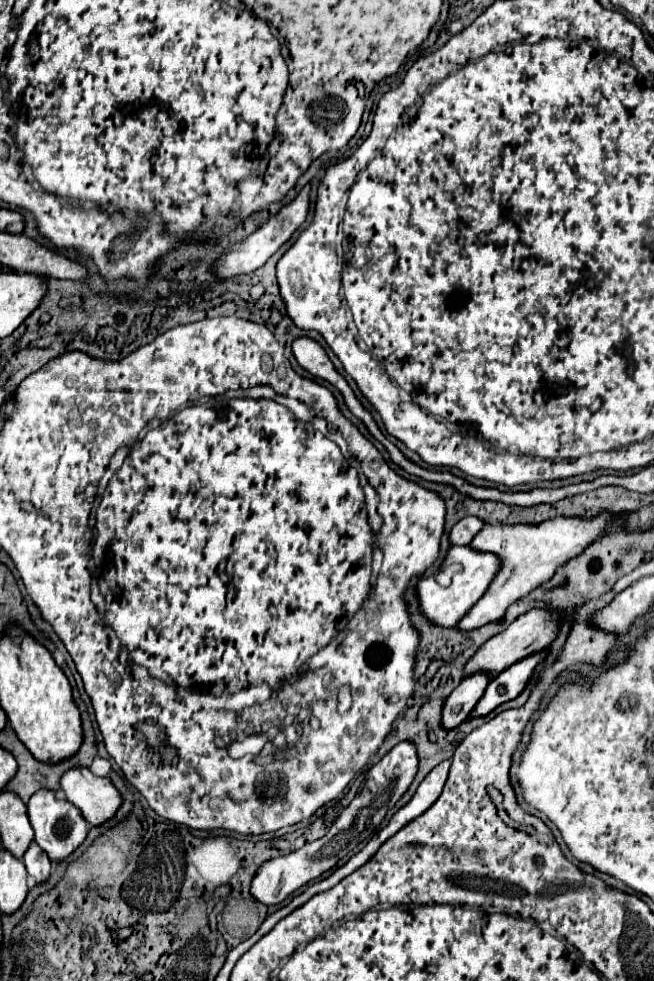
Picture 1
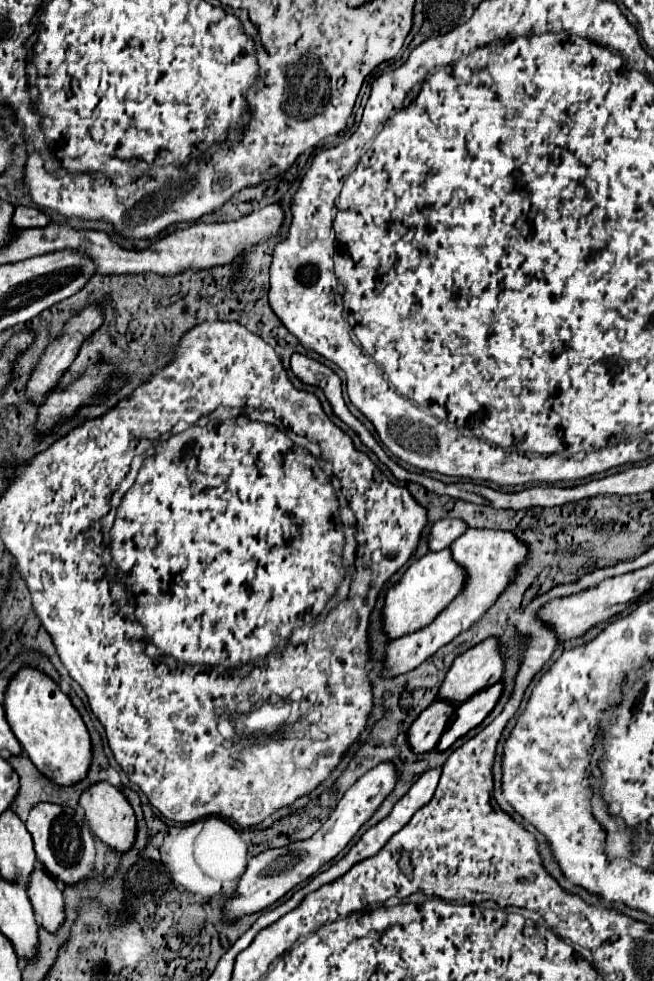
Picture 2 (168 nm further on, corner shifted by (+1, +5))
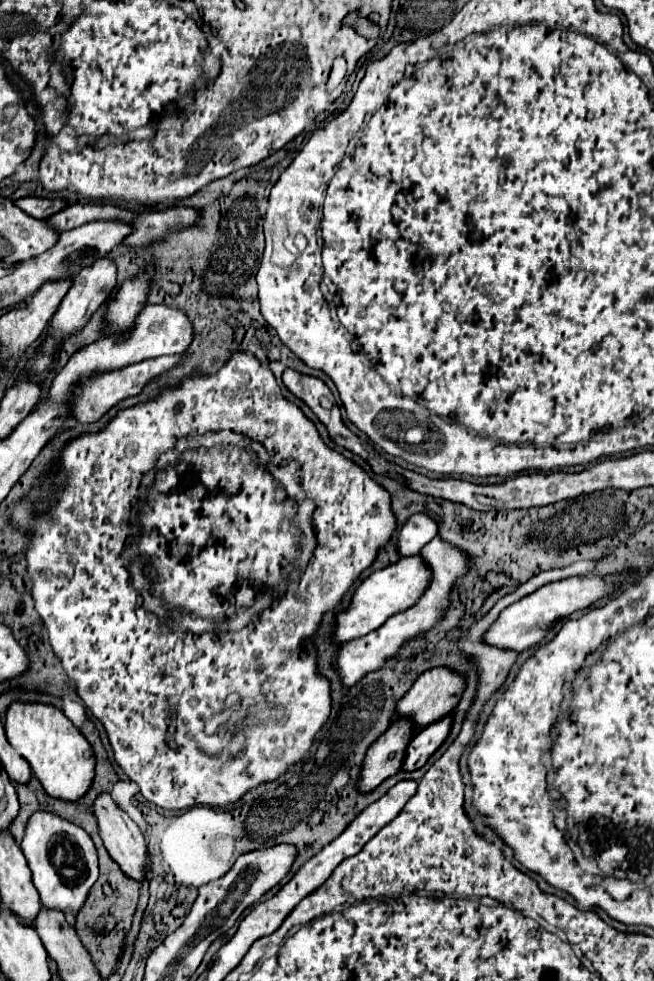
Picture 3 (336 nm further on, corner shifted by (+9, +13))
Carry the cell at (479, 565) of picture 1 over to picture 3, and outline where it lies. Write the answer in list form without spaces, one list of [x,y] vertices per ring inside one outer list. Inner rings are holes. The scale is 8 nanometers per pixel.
[[[419,555],[401,557],[397,563],[385,567],[381,571],[371,573],[357,587],[353,601],[351,601],[351,607],[345,613],[337,615],[335,639],[339,643],[345,643],[351,639],[365,637],[367,633],[379,629],[389,617],[393,617],[395,613],[401,613],[403,609],[409,609],[411,605],[415,605],[415,601],[419,601],[419,597],[423,597],[423,593],[427,591],[427,585],[431,585],[431,569],[427,569],[427,563]]]

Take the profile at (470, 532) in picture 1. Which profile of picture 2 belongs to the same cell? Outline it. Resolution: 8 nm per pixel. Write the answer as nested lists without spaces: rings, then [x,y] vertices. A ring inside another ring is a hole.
[[[439,519],[439,521],[435,521],[433,527],[427,533],[429,551],[447,549],[465,529],[467,529],[467,525],[463,525],[463,521],[459,521],[459,519]]]

